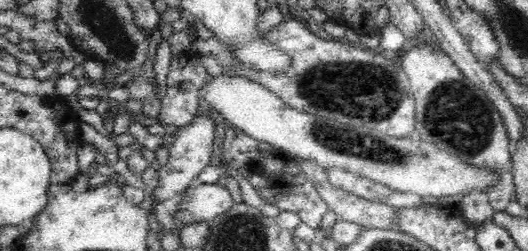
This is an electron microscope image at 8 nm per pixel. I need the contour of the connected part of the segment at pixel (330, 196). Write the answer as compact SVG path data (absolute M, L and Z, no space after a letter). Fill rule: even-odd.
M306 159L296 161L340 221L354 222L364 228L394 230L391 222L395 219L395 207L348 194L328 182L327 171L322 167Z

